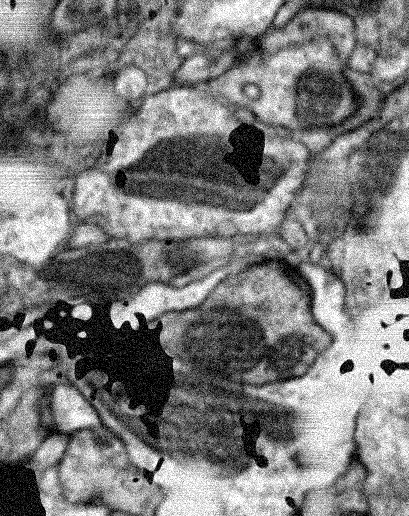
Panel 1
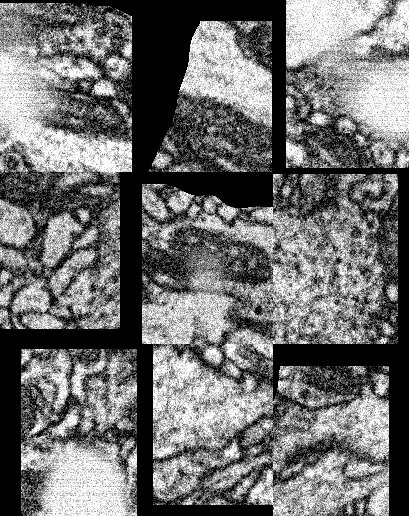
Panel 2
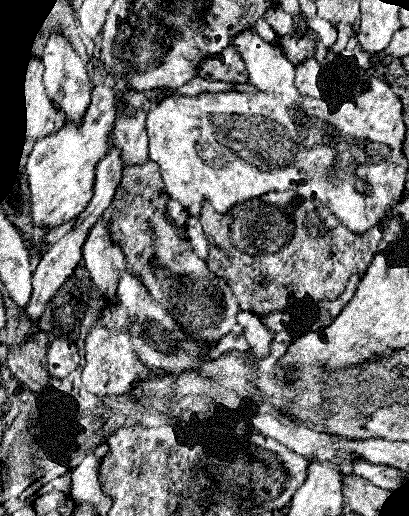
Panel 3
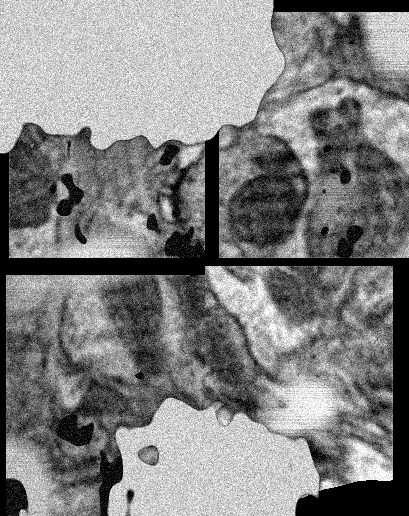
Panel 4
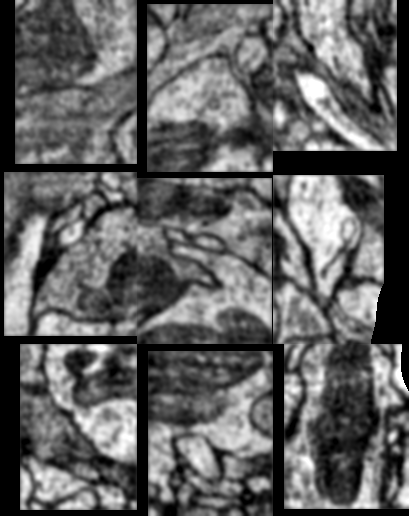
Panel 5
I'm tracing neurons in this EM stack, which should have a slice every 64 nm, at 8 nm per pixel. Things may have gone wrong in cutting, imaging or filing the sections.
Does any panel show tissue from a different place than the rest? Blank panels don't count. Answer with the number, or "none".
2

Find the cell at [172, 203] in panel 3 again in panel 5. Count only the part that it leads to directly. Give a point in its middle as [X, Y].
[209, 243]

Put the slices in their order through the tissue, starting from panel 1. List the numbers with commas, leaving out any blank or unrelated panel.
1, 4, 5, 3

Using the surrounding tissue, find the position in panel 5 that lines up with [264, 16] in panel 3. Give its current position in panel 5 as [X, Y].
[268, 481]

